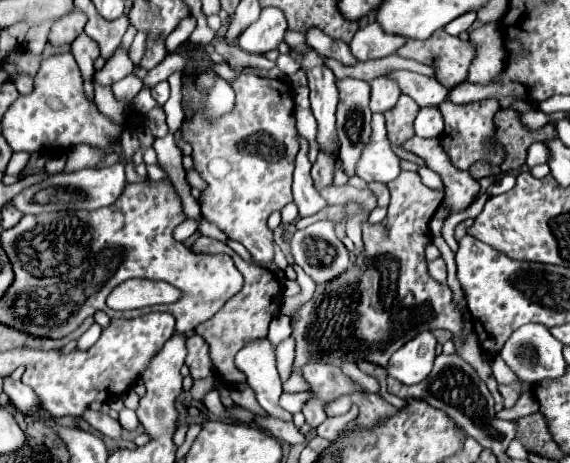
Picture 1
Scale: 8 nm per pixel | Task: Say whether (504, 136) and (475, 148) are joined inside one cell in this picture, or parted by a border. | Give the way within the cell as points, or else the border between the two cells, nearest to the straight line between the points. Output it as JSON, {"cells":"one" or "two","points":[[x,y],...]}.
{"cells":"two","points":[[492,141],[493,135],[495,134],[495,126],[493,123],[493,119],[494,116],[498,113],[498,110],[500,109]]}

